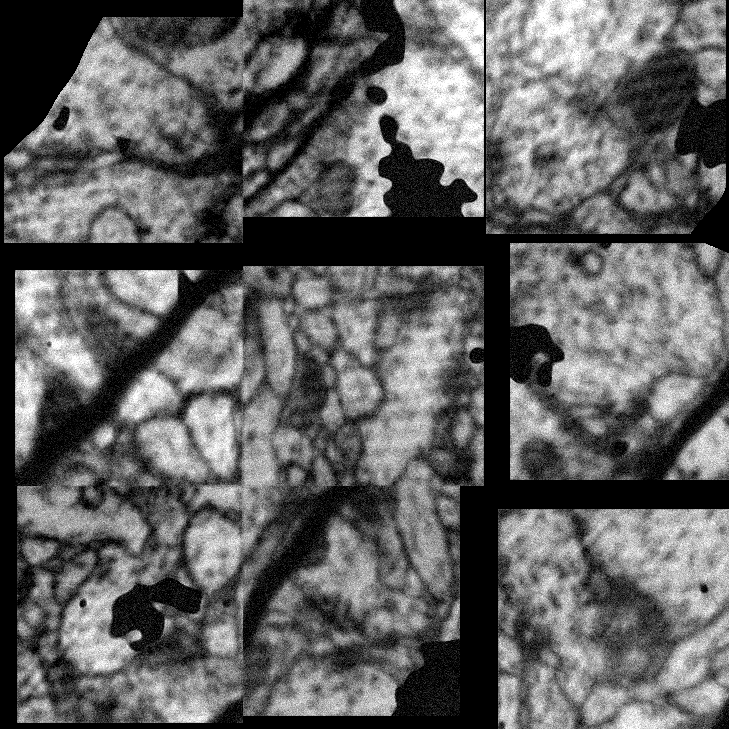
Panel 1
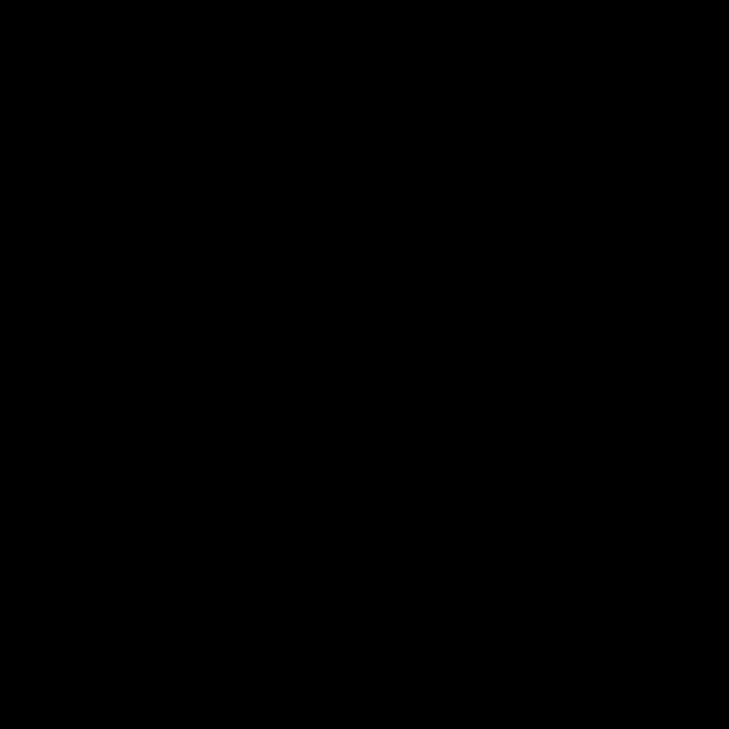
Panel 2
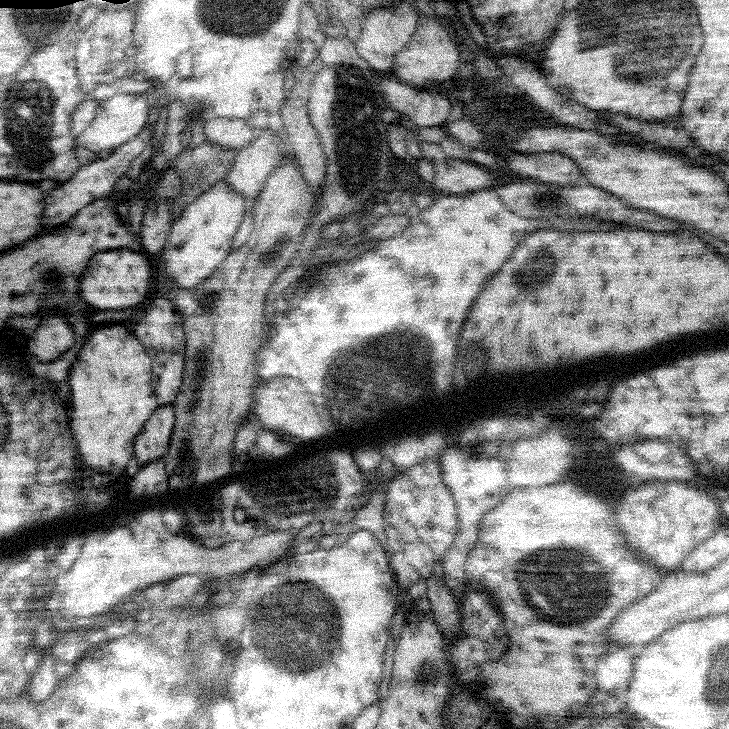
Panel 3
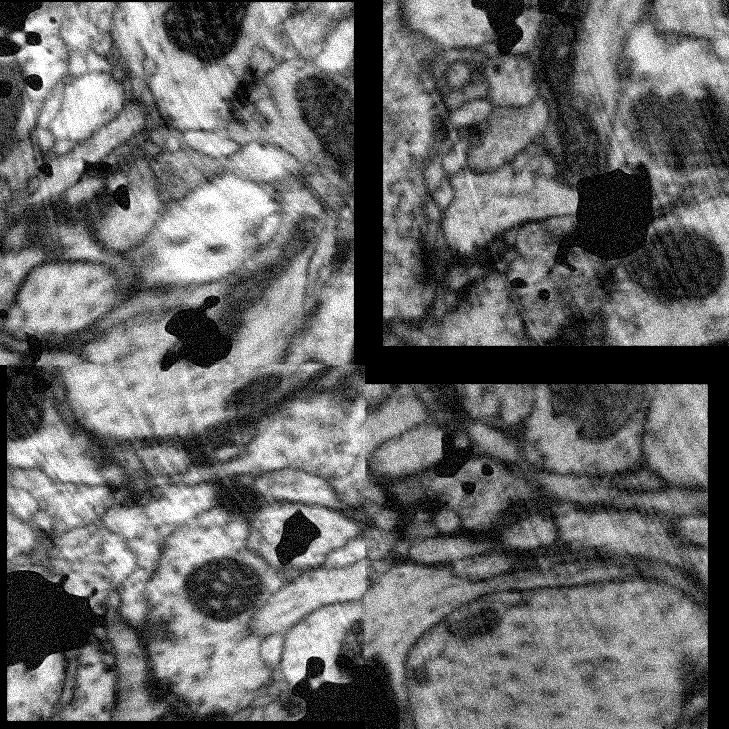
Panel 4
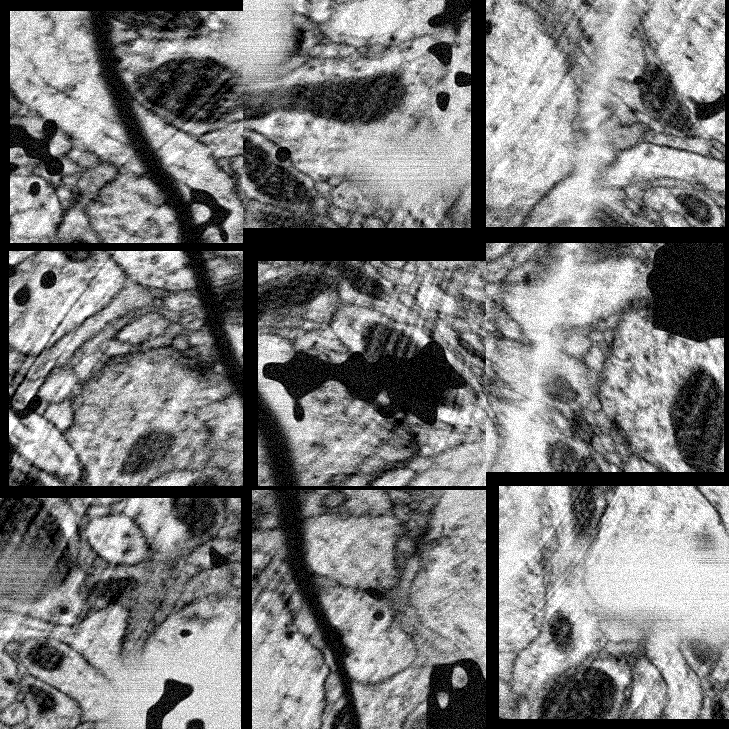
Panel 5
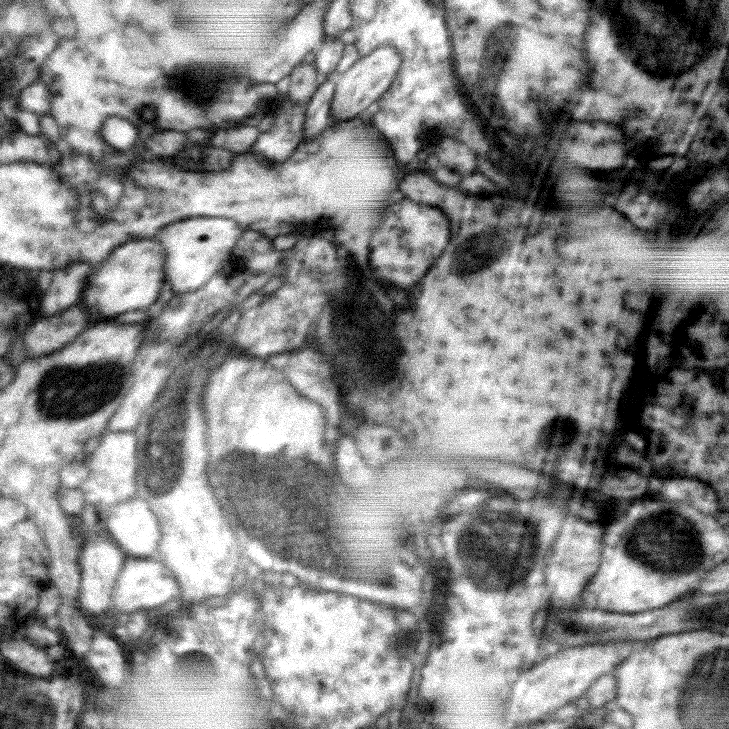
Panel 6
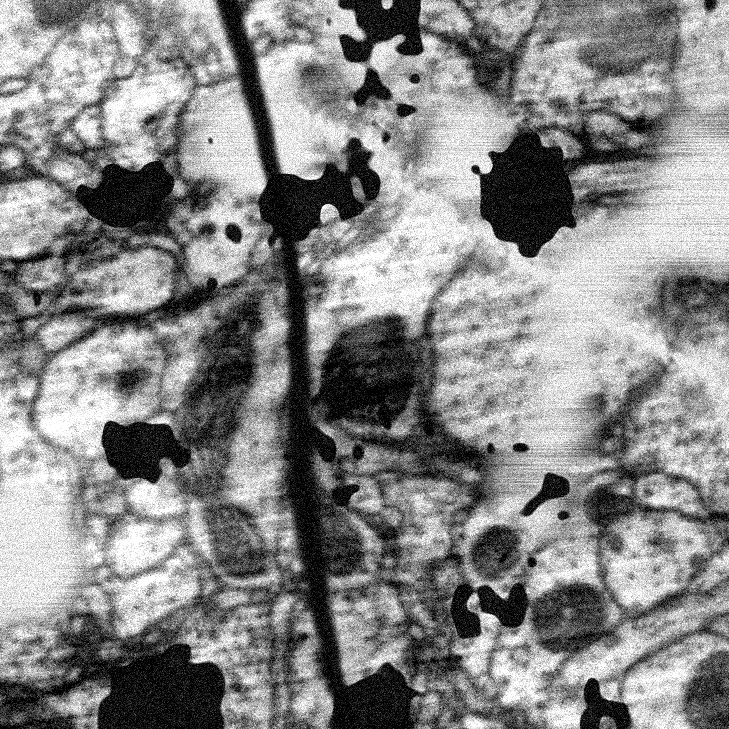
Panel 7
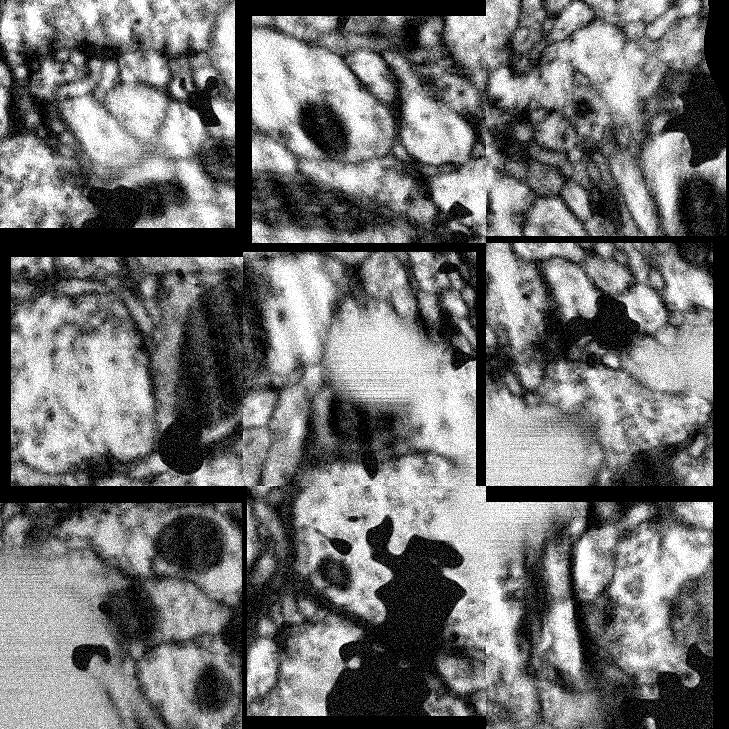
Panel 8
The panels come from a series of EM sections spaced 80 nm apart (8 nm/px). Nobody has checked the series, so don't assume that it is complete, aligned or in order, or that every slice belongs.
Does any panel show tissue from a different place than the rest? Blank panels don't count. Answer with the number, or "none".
5

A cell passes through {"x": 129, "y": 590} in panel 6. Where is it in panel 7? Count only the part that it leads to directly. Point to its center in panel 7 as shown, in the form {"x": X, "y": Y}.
{"x": 138, "y": 603}

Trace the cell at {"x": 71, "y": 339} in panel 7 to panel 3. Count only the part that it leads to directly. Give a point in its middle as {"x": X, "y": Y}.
{"x": 56, "y": 335}

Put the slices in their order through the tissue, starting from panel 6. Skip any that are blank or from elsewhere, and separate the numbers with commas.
6, 1, 8, 7, 4, 3

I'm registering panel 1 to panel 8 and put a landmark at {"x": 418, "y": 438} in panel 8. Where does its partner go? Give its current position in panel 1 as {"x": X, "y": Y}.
{"x": 592, "y": 574}

